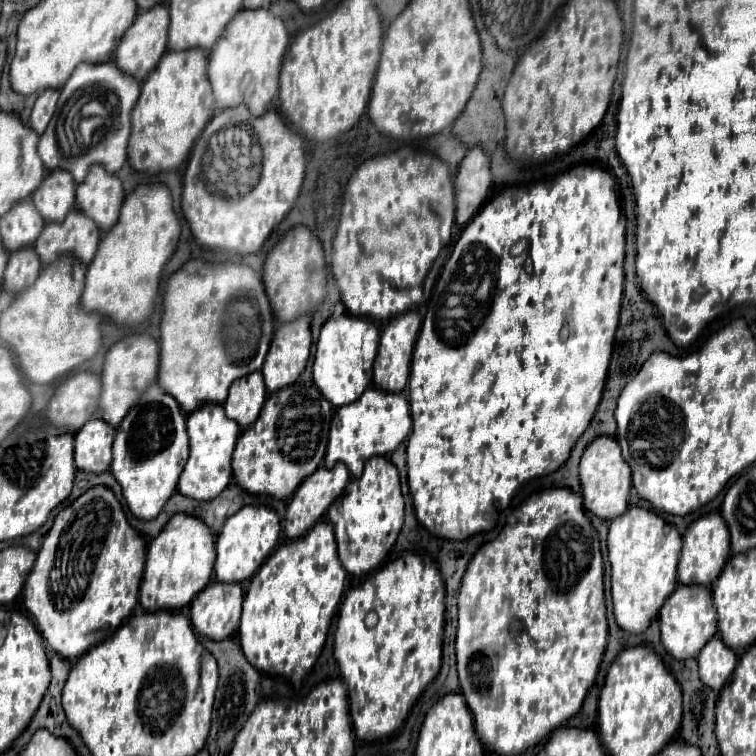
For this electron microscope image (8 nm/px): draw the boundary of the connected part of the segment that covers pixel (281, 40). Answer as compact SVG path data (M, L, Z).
M241 10L209 52L207 76L217 108L223 110L245 102L253 114L263 114L279 90L279 70L287 44L289 34L279 16L269 10Z

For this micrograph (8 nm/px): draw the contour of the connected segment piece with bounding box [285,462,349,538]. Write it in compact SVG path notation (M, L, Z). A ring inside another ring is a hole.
M337 462L333 468L317 468L309 478L305 478L299 488L295 490L293 498L291 498L291 504L287 508L287 514L285 514L285 534L289 538L299 538L299 534L305 534L315 522L319 522L327 508L331 506L331 502L343 492L343 488L347 486L349 482L349 470L343 462Z

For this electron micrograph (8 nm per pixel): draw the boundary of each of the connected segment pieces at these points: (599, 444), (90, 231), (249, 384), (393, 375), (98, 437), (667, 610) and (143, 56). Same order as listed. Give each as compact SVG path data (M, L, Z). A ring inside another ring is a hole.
M595 438L581 458L579 464L579 480L583 504L589 512L603 520L613 520L621 516L629 506L629 490L631 490L631 468L621 456L621 446L615 438Z
M71 208L63 222L47 222L43 234L35 242L35 250L43 264L53 262L61 252L73 252L85 264L95 256L101 230L79 208Z
M257 370L231 384L223 408L229 418L239 422L241 428L247 428L259 416L265 398L267 398L267 388L263 384L263 374Z
M409 310L409 312L403 312L399 316L395 316L383 328L377 358L375 358L375 366L373 366L373 384L379 386L381 390L401 392L407 386L409 370L411 370L411 352L413 352L417 334L419 334L419 326L421 326L421 316L415 310Z
M91 418L75 434L75 466L85 472L103 472L111 464L115 428L103 418Z
M677 584L675 592L667 598L659 612L661 624L661 642L673 658L695 658L699 650L711 640L717 632L717 614L711 598L711 590L703 584Z
M155 4L149 10L141 10L133 22L133 26L123 34L121 44L115 52L115 62L117 66L139 78L139 82L143 82L143 78L147 78L147 74L157 66L159 58L165 54L167 50L167 6L165 4Z

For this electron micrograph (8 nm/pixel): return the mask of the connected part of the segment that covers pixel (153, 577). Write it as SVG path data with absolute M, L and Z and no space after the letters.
M175 514L165 528L149 542L145 574L139 590L139 602L147 612L175 610L187 606L199 590L203 590L213 576L215 564L215 536L209 526L191 516Z

